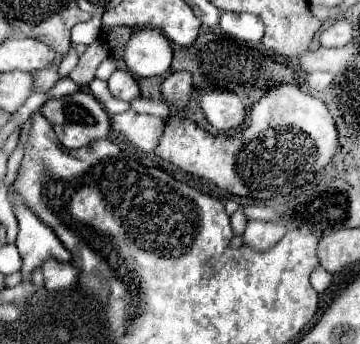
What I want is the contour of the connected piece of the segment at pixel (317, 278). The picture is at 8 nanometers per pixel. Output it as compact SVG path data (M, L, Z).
M317 266L317 268L311 272L311 284L313 284L313 288L315 288L317 292L327 290L327 288L331 286L331 282L333 282L333 276L331 276L327 270L323 270L321 266Z

